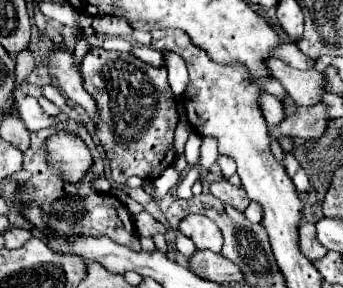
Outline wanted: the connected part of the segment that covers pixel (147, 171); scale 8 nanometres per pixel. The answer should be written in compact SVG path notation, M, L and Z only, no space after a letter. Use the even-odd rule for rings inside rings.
M90 49L80 65L80 73L84 79L84 89L94 97L100 113L96 119L96 137L100 139L100 145L110 161L112 179L116 183L126 183L128 177L138 175L142 179L156 179L160 173L174 165L176 153L174 153L174 129L178 123L176 113L176 101L174 93L166 79L166 65L152 67L148 63L142 63L132 53L120 53L120 51L104 51L104 49ZM112 103L116 103L116 119L112 115Z

